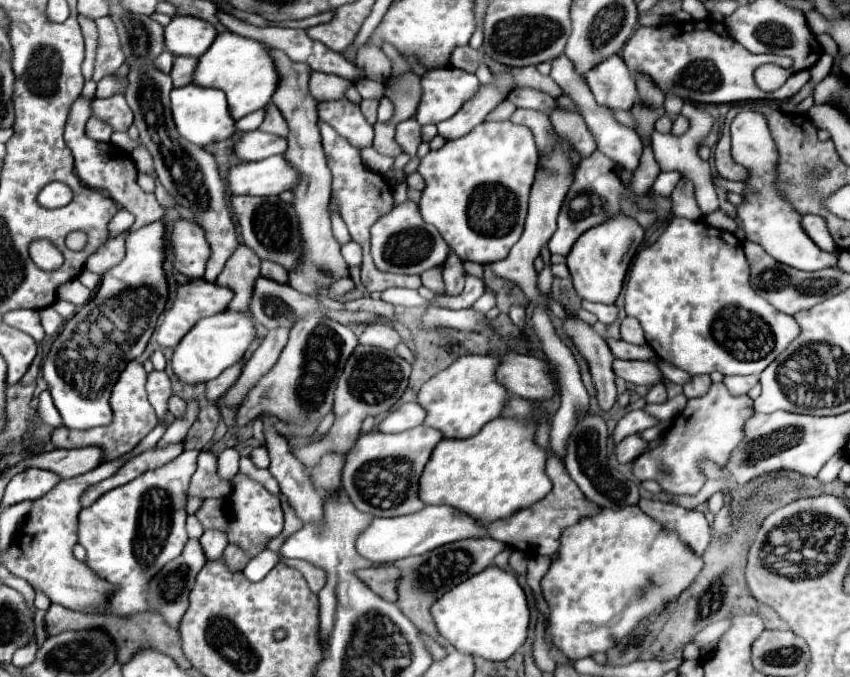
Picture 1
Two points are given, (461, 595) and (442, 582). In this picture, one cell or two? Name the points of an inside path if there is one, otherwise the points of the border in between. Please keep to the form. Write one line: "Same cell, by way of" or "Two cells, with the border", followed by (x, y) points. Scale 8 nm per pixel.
Two cells, with the border (431, 608), (437, 599), (453, 590), (454, 586), (460, 585), (468, 580), (468, 578), (479, 574)

